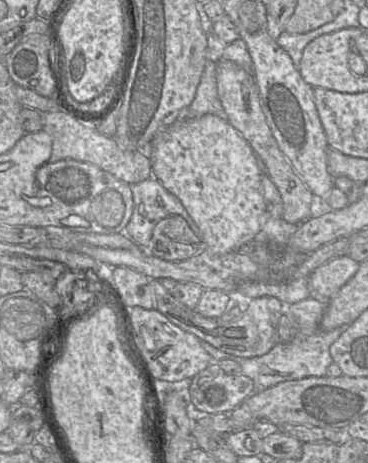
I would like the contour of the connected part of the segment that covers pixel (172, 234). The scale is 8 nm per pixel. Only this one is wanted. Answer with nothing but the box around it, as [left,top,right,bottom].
[150,215,203,261]

